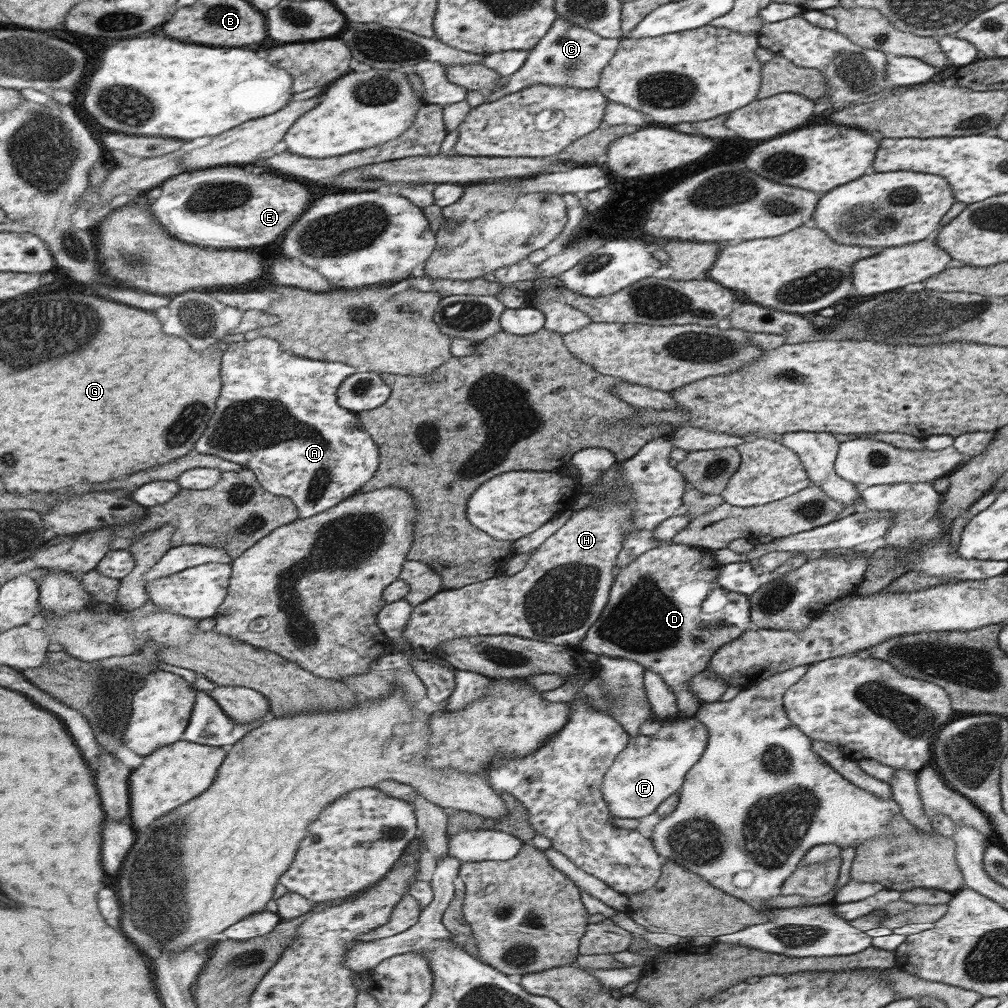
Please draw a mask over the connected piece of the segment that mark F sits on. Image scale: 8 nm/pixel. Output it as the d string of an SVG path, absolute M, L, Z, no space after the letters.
M676 715L674 724L670 724L669 720L667 723L662 722L662 726L656 734L650 736L638 735L638 737L630 736L625 751L615 758L613 764L606 771L604 779L602 779L602 796L604 796L604 800L606 800L606 804L608 804L613 816L616 818L639 819L655 812L656 808L666 798L680 792L686 773L702 757L706 743L708 743L708 730L696 716L682 718L682 723L680 723L680 717Z

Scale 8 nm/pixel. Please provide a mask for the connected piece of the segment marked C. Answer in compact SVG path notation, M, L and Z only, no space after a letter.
M557 17L556 22L550 28L548 34L537 43L528 53L524 64L508 78L504 87L486 97L486 103L505 98L508 94L514 94L536 86L548 84L548 86L572 86L572 88L597 88L600 82L603 68L616 54L620 39L604 38L596 34L594 30L582 28L578 24L569 24L568 20Z

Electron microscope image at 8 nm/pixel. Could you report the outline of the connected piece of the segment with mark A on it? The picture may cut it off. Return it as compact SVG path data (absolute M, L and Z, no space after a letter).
M266 335L232 343L229 348L223 362L225 390L197 451L224 457L255 471L269 491L296 502L300 520L330 511L354 496L379 465L378 446L361 428L357 413L344 408L339 400L342 384L360 369L342 361L314 360L286 352L278 340Z

